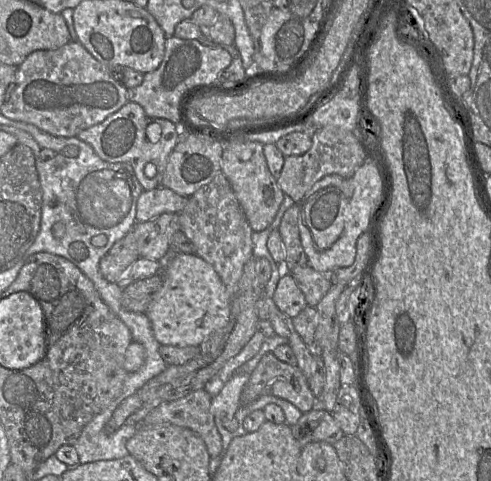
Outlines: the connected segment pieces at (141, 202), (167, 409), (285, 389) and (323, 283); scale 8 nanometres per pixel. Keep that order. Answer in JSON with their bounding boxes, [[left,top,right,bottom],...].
[[136,185,188,223],[140,389,222,457],[240,353,317,413],[291,264,332,307]]

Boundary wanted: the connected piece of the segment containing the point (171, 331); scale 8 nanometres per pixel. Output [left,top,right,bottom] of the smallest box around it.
[145,254,231,346]

